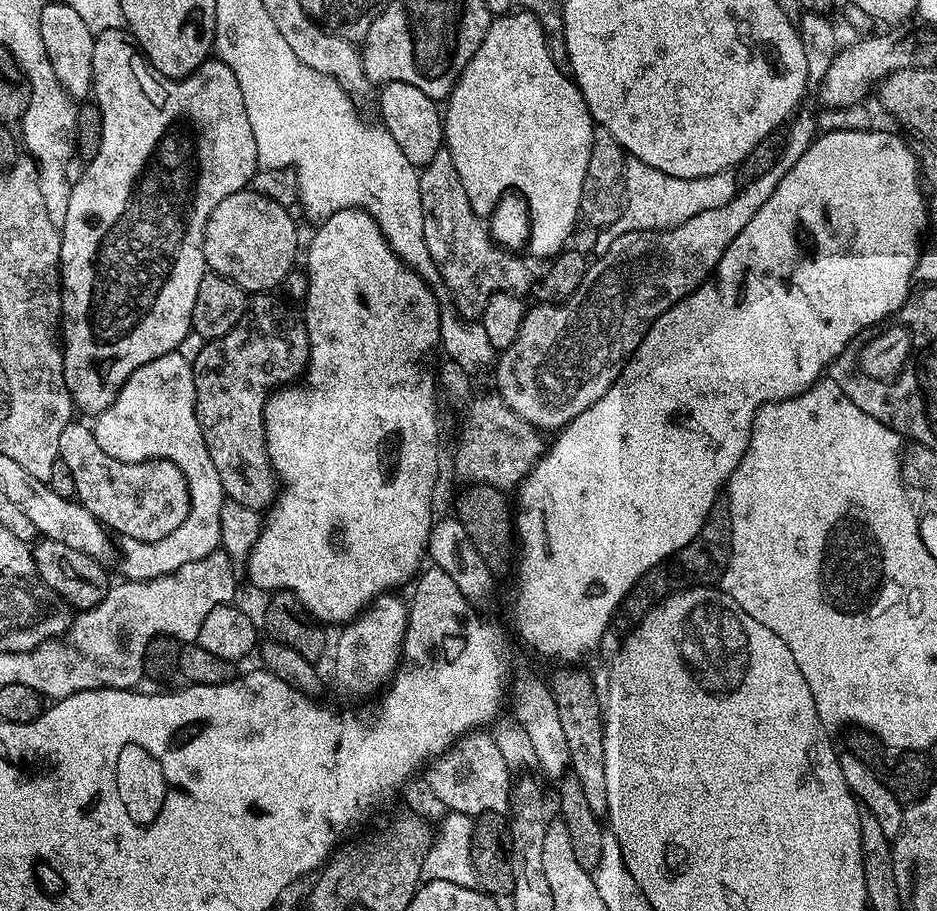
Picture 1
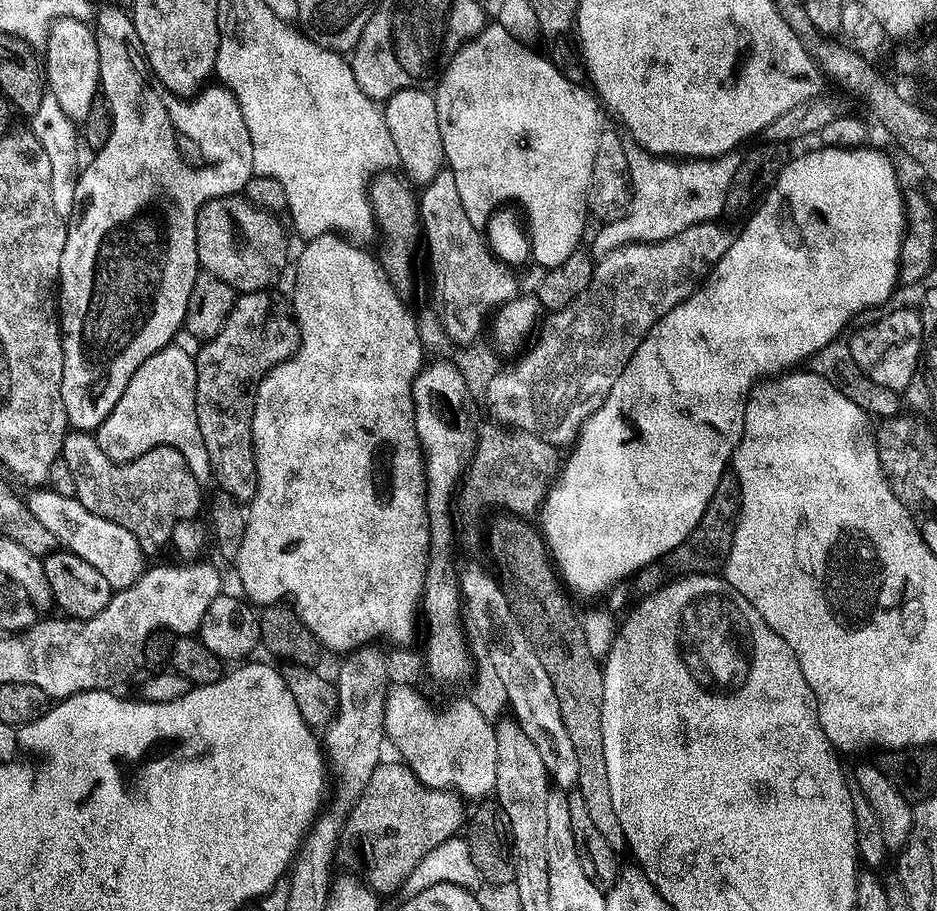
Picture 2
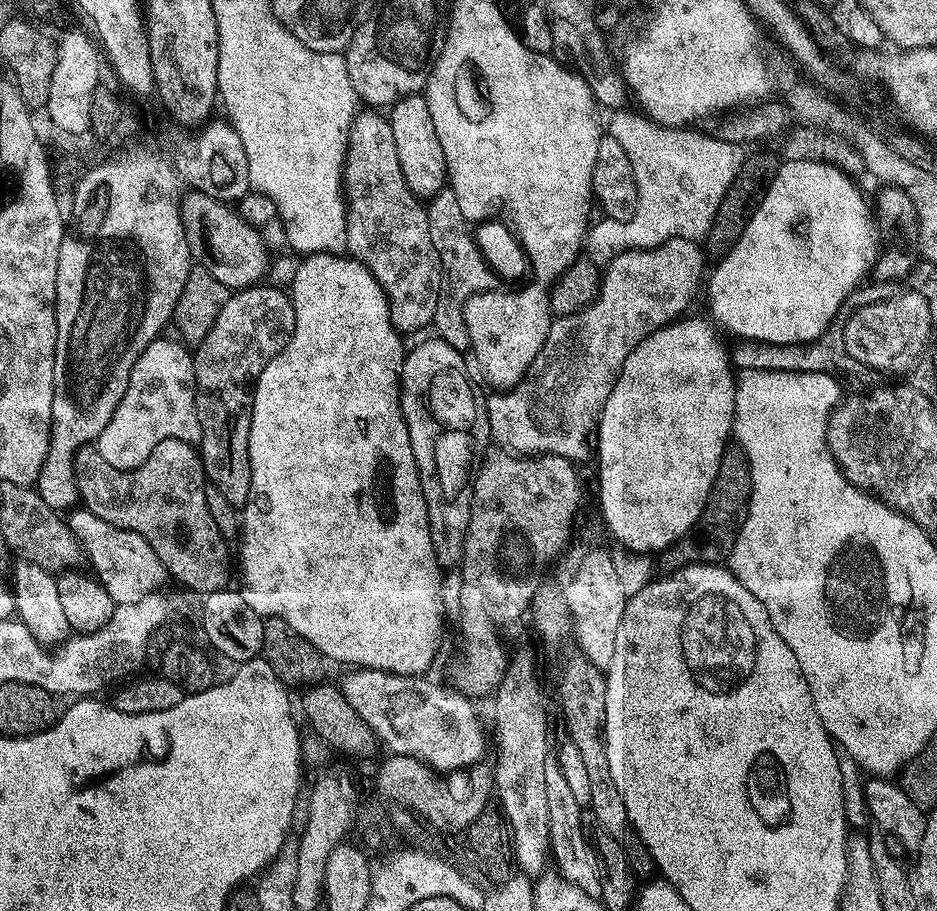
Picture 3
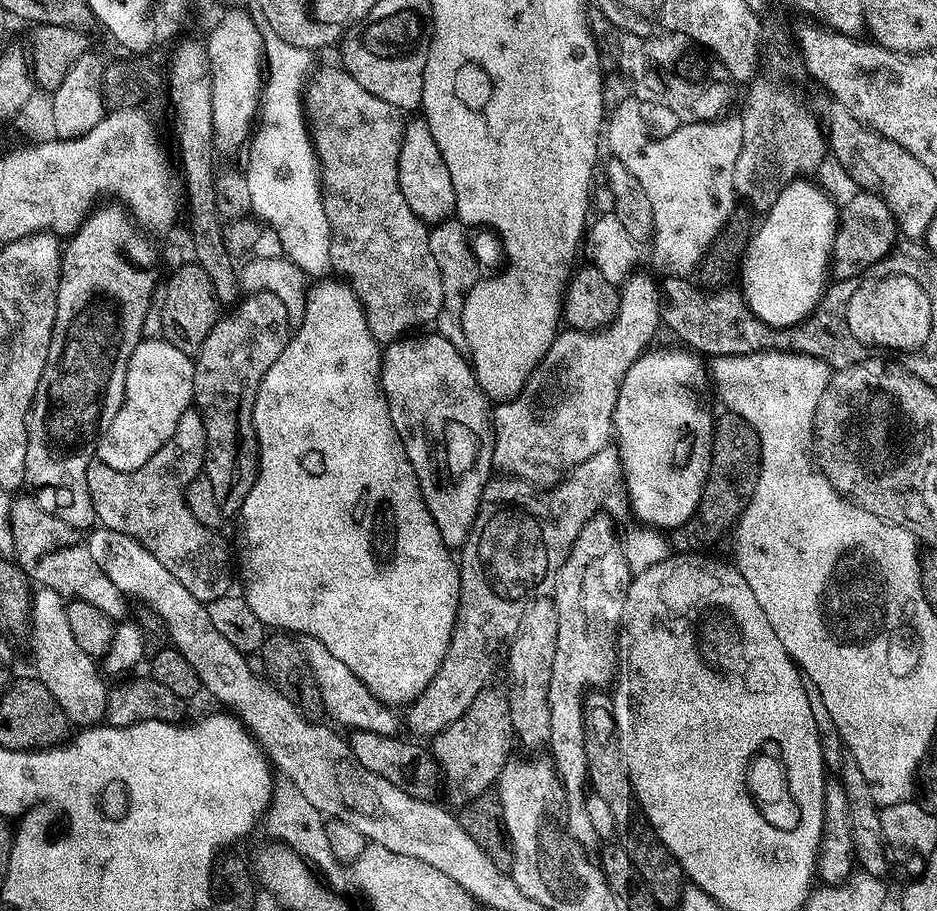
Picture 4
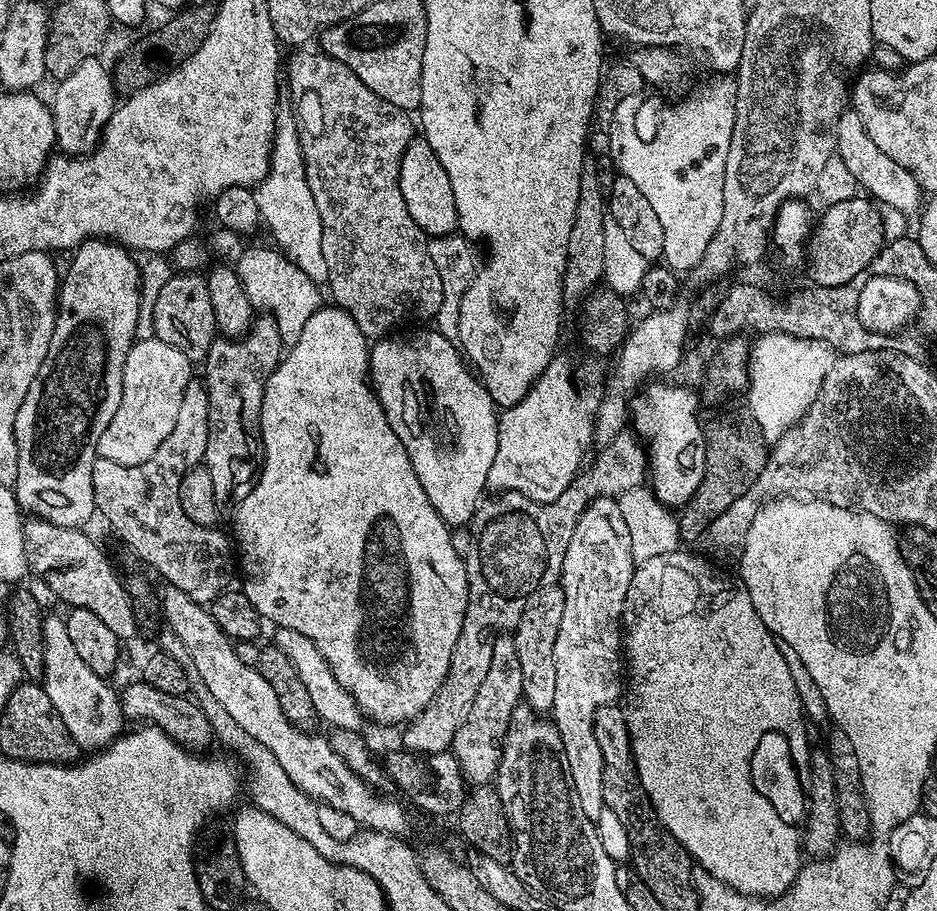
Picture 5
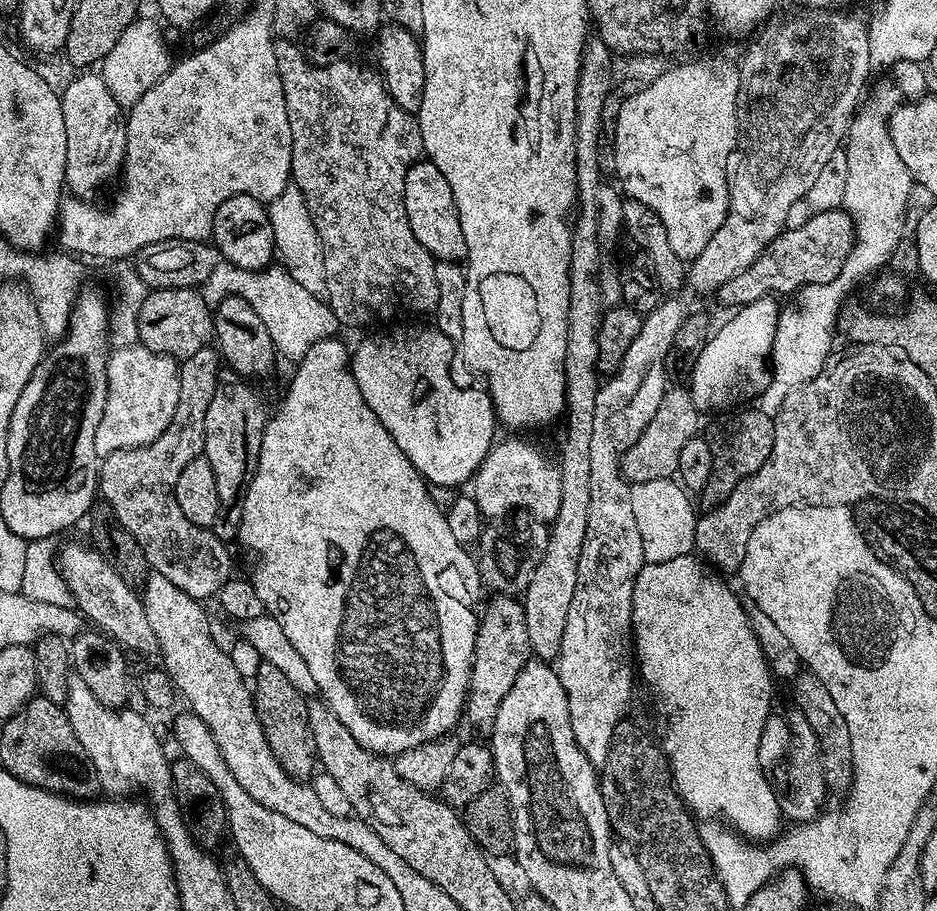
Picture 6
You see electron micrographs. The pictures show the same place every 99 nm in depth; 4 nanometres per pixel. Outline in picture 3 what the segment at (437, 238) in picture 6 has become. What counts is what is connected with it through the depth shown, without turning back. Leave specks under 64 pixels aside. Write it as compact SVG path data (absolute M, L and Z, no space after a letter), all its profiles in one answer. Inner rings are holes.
M424 94L407 96L391 105L387 113L390 130L394 130L394 146L398 149L398 162L402 166L402 178L415 196L431 198L448 184L446 154L442 154L442 142L434 131L434 117L430 115L428 97Z

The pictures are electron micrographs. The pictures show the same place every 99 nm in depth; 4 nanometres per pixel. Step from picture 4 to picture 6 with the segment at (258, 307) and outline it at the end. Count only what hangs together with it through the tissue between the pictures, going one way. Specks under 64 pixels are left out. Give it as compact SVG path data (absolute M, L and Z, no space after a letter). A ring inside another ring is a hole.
M228 370L223 373L222 379L217 383L214 394L210 398L210 406L206 406L206 430L204 431L204 451L202 455L210 462L214 469L214 478L218 482L218 518L212 523L211 530L219 540L232 542L237 539L240 531L240 519L242 518L242 504L246 498L248 483L256 472L260 447L264 437L264 425L266 423L266 411L260 396L251 388L249 381L238 378L237 373Z

